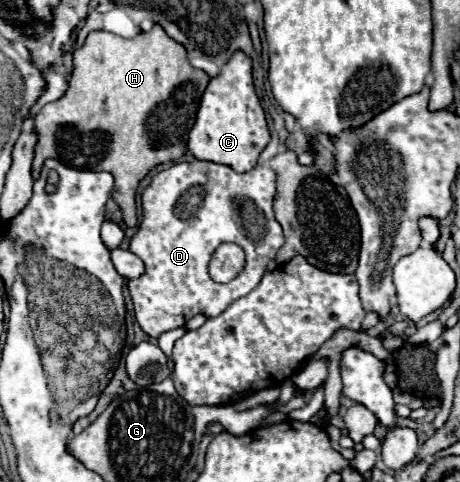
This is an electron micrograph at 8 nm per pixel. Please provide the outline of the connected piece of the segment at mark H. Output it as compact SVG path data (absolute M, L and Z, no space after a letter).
M154 25L148 33L138 33L134 39L122 39L106 31L90 33L84 45L74 51L74 71L66 93L58 101L44 105L34 117L38 143L34 149L32 179L40 177L42 163L50 157L74 169L108 171L114 177L112 199L120 207L124 223L136 227L136 187L152 167L178 161L184 155L188 129L192 129L200 93L204 93L208 81L210 77L204 71L188 65L186 49L172 41L160 25Z

